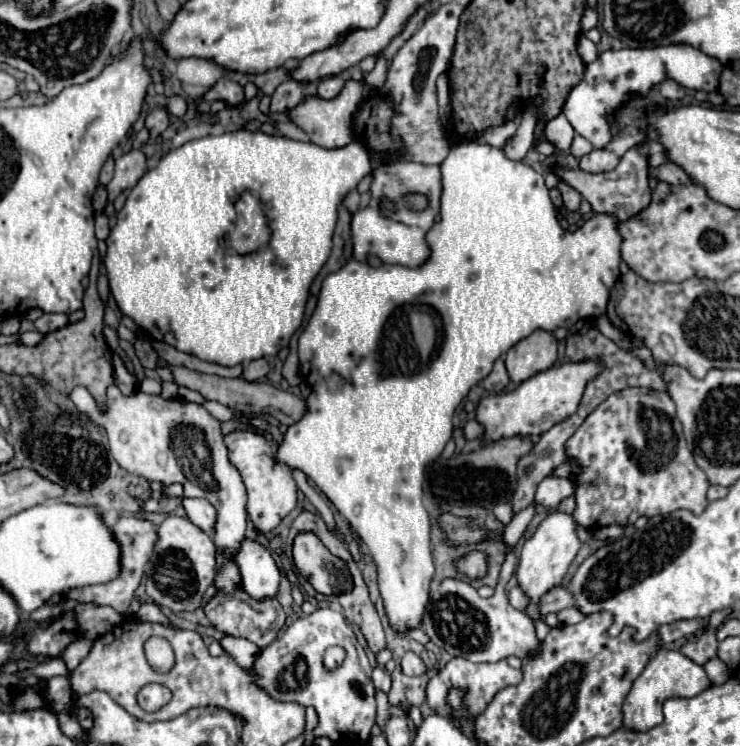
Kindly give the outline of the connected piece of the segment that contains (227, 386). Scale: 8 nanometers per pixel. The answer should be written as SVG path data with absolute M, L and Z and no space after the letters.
M158 359L158 367L168 367L172 371L172 377L178 385L182 387L188 387L192 391L198 391L204 395L204 399L214 399L234 411L244 411L244 413L254 413L254 415L274 415L280 423L284 425L294 425L302 415L304 415L304 409L306 409L306 403L304 399L288 393L288 391L282 391L282 389L276 389L274 385L270 383L258 383L258 381L246 381L242 377L236 377L236 379L224 379L224 377L214 377L214 375L206 375L206 373L198 373L198 371L192 371L192 369L186 369L186 367L180 367L180 365L168 365L166 361Z

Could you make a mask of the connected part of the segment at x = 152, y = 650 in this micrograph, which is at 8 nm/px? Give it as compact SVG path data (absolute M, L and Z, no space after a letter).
M150 637L144 645L144 651L150 666L160 673L169 672L175 664L174 651L162 637Z

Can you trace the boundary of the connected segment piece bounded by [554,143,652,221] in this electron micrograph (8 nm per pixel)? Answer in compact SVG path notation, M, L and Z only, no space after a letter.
M642 143L628 149L622 157L616 169L606 173L586 173L580 169L556 169L554 171L562 181L566 181L570 187L574 187L594 209L594 213L610 213L616 215L620 221L628 221L634 217L634 213L640 213L650 203L652 191L648 185L648 157L642 153Z

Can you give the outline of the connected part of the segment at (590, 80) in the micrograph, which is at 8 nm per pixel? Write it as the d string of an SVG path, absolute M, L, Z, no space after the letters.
M666 45L652 49L620 49L604 51L594 63L586 65L584 79L570 91L564 103L564 115L578 135L588 139L596 149L604 149L612 139L610 117L628 103L630 95L646 95L652 85L658 85L666 77L674 79L686 89L694 91L716 91L722 73L722 63L692 45Z

